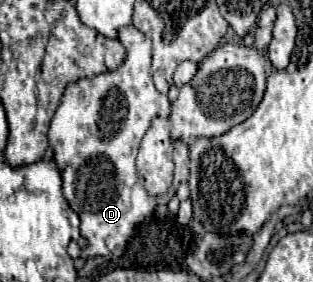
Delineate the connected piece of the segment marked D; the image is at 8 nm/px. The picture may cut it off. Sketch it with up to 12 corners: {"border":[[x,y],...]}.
{"border":[[121,28],[115,72],[69,84],[47,134],[83,260],[121,258],[135,228],[189,178],[141,188],[139,142],[171,102],[151,40]]}

